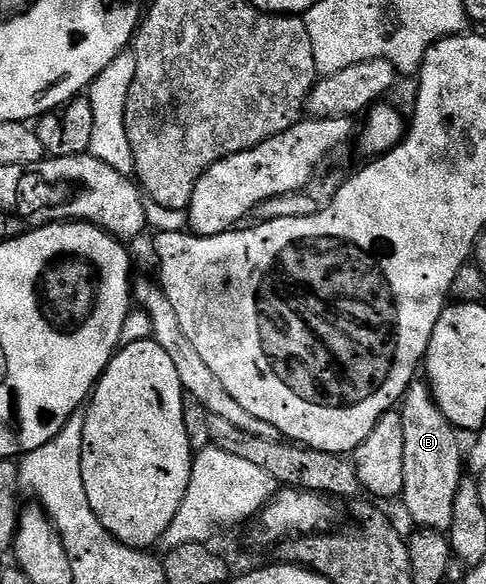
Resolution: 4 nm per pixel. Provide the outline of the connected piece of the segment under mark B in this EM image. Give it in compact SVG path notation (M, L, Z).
M414 380L409 385L405 397L399 406L403 420L403 488L400 501L405 502L405 510L417 521L418 527L426 530L448 531L451 524L451 512L455 506L455 492L461 479L461 446L457 443L458 431L443 416L443 412L433 400L433 391L424 381Z

